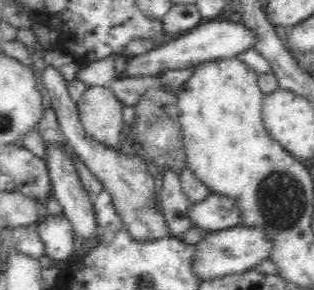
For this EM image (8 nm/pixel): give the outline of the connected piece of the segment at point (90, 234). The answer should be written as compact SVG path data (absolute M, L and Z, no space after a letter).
M48 147L48 174L53 192L63 208L63 214L71 221L76 234L86 240L95 239L97 219L87 192L81 187L69 153L59 147Z

